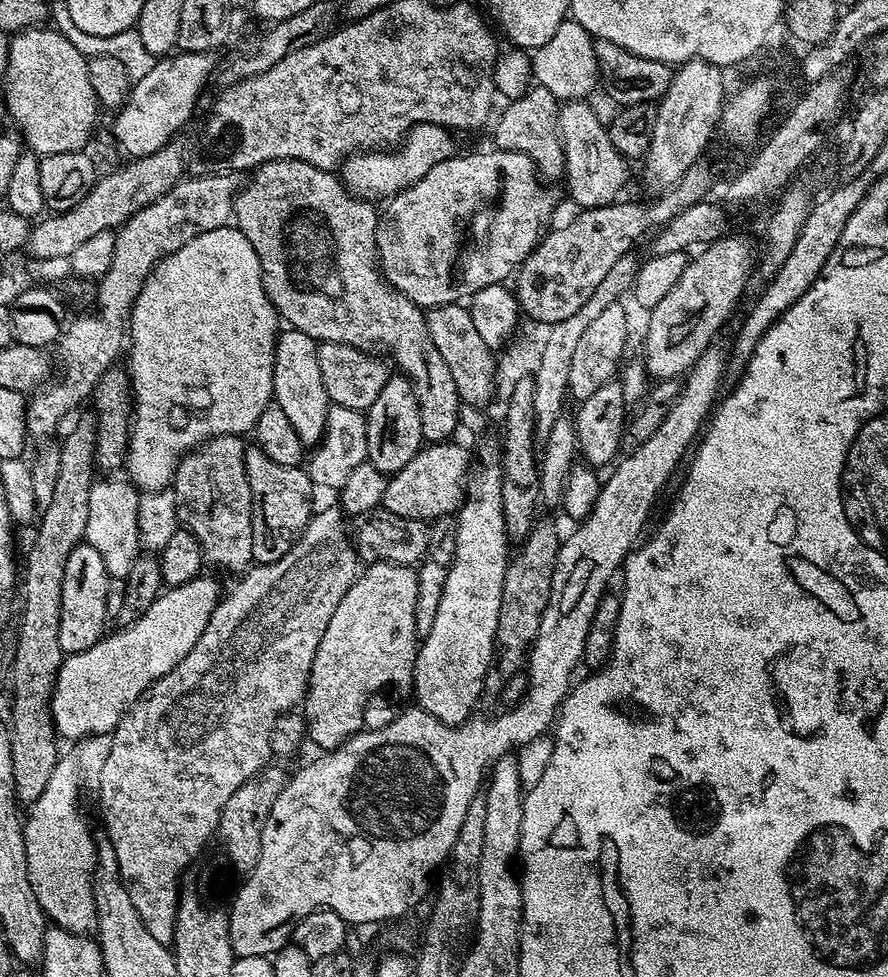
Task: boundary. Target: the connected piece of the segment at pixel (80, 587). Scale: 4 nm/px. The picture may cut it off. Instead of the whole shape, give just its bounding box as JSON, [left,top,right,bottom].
[58,542,109,654]

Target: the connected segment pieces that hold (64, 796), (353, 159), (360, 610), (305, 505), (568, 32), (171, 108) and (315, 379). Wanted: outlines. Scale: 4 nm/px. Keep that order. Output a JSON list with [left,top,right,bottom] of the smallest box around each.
[[23,735,111,934],[342,124,457,201],[302,561,418,750],[245,448,314,564],[531,18,600,102],[112,50,218,158],[272,330,330,446]]

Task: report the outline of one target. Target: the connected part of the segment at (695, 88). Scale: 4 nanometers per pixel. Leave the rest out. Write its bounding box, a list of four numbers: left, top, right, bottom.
[642,60,726,196]

